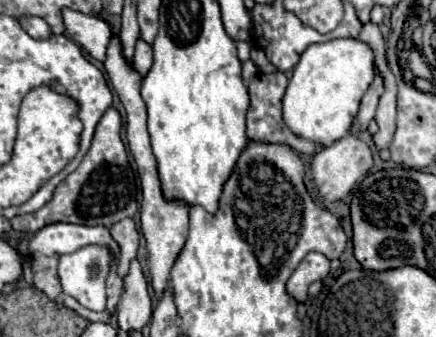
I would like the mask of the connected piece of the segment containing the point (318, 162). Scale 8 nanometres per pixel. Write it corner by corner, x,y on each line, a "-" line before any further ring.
346,134
340,140
336,140
336,144
332,146
324,146
320,148
310,164
310,172
312,178
320,190
320,194
326,200
342,200
348,196
348,192
354,188
354,184
372,168
372,154
370,148
356,136

